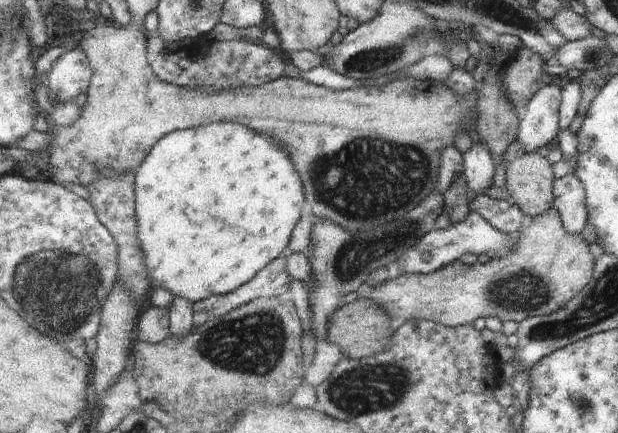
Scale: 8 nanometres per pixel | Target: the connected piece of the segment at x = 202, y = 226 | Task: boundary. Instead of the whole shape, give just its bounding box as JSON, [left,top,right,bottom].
[137,121,308,303]

